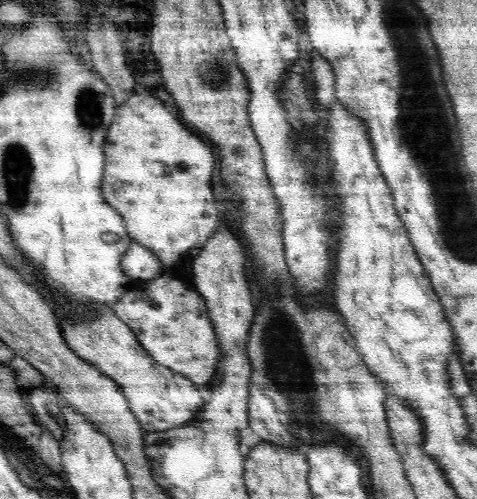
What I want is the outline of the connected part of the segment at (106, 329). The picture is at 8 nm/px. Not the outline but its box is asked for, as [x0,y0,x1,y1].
[59,305,210,432]

